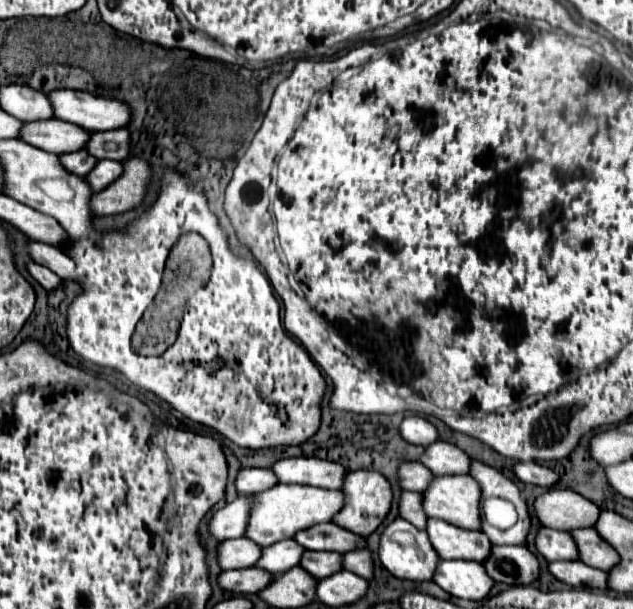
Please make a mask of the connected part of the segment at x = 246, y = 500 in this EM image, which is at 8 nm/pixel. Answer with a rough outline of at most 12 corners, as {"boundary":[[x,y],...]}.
{"boundary":[[240,495],[210,521],[224,541],[244,537],[254,497]]}

